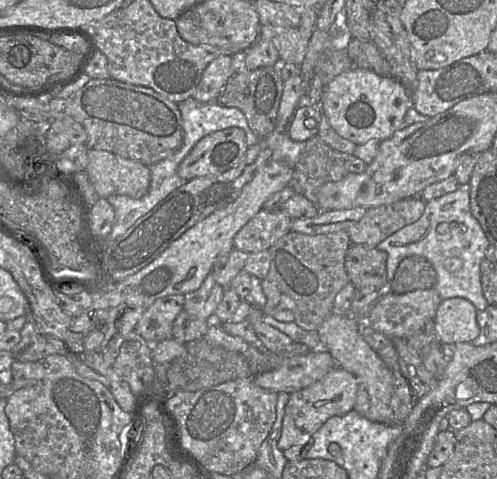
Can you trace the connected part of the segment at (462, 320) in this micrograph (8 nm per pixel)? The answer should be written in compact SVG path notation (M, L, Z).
M461 297L441 300L434 317L438 341L445 347L459 342L471 343L480 334L477 309Z

